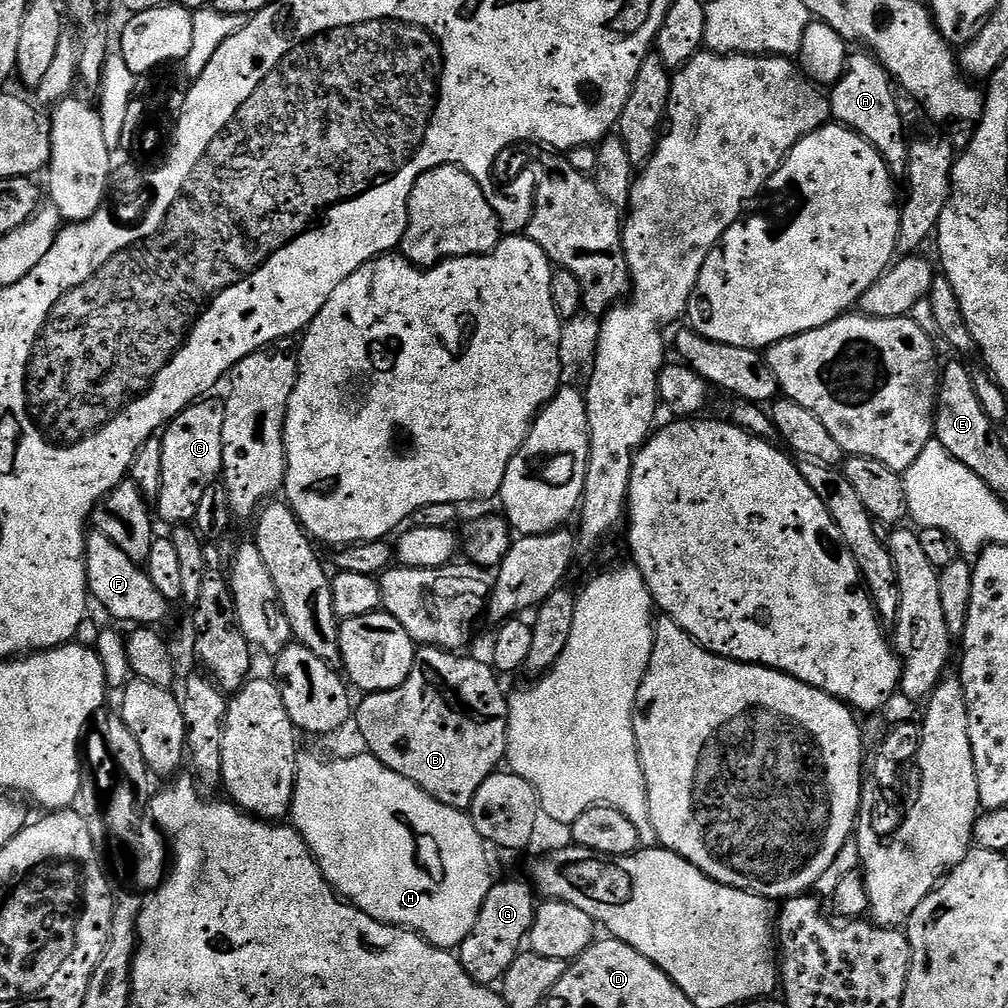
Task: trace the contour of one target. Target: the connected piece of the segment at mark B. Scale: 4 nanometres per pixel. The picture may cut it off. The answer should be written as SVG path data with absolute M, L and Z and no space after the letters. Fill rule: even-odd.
M427 646L417 647L416 660L412 664L410 674L406 678L406 682L402 682L402 686L398 686L389 692L374 692L363 697L364 701L357 703L354 708L354 725L360 731L360 736L364 739L364 744L371 755L378 758L378 762L382 762L390 770L394 770L394 774L402 774L402 778L406 778L410 782L414 782L414 786L418 786L426 794L430 794L438 802L442 802L446 806L450 806L453 810L471 809L474 802L474 794L478 794L478 786L482 786L482 782L486 782L486 778L490 778L493 772L501 767L500 763L505 763L508 754L508 706L509 697L504 697L504 688L500 685L501 677L498 675L491 663L475 660L472 656L460 656L459 651L449 650L447 648L430 648Z

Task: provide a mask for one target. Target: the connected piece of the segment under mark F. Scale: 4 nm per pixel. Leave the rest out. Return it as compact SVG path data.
M98 530L87 533L88 545L86 554L86 570L88 571L88 594L96 600L116 620L127 626L160 626L168 616L170 601L158 594L154 582L150 582L147 571L130 558L126 558L123 550L110 541Z

